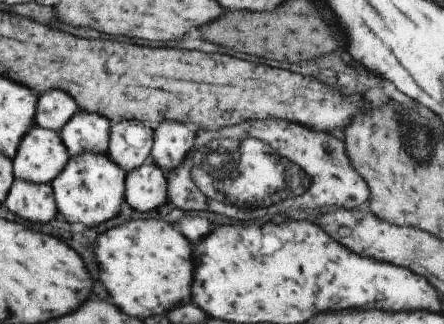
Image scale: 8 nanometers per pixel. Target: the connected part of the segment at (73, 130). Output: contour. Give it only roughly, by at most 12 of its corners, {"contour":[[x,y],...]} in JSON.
{"contour":[[79,110],[59,132],[70,157],[108,155],[111,126]]}

